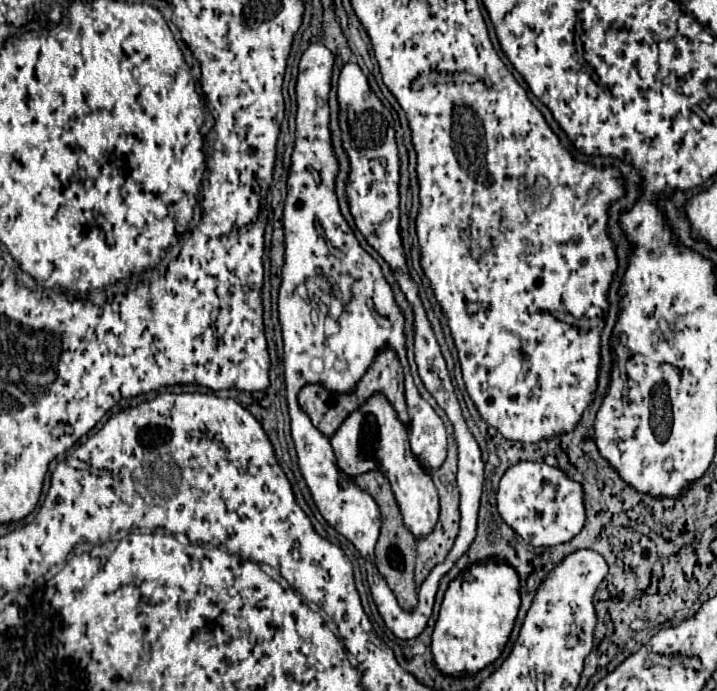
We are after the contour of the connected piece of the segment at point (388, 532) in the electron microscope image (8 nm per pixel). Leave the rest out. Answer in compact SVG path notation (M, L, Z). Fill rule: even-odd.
M371 470L369 474L359 474L355 478L357 486L363 488L365 492L369 492L379 510L381 510L381 536L379 542L375 546L375 566L379 570L379 574L387 580L389 588L393 590L397 602L401 604L401 608L405 610L413 610L417 606L417 588L415 588L415 580L413 580L413 562L415 562L415 538L413 534L409 534L409 528L403 524L397 500L393 498L393 490L389 486L389 480L385 478L385 474L381 474L381 470Z

